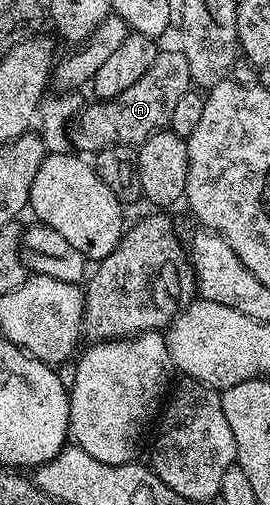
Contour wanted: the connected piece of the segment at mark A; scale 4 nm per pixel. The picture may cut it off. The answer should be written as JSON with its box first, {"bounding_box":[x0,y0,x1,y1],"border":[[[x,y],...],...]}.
{"bounding_box":[71,50,192,154],"border":[[[180,50],[158,51],[155,62],[151,62],[151,67],[143,73],[139,82],[135,82],[135,86],[127,86],[123,94],[110,100],[97,100],[82,107],[81,115],[71,128],[72,147],[81,154],[96,154],[112,144],[141,145],[151,138],[151,134],[168,129],[179,98],[191,91],[192,84],[191,69]]]}

